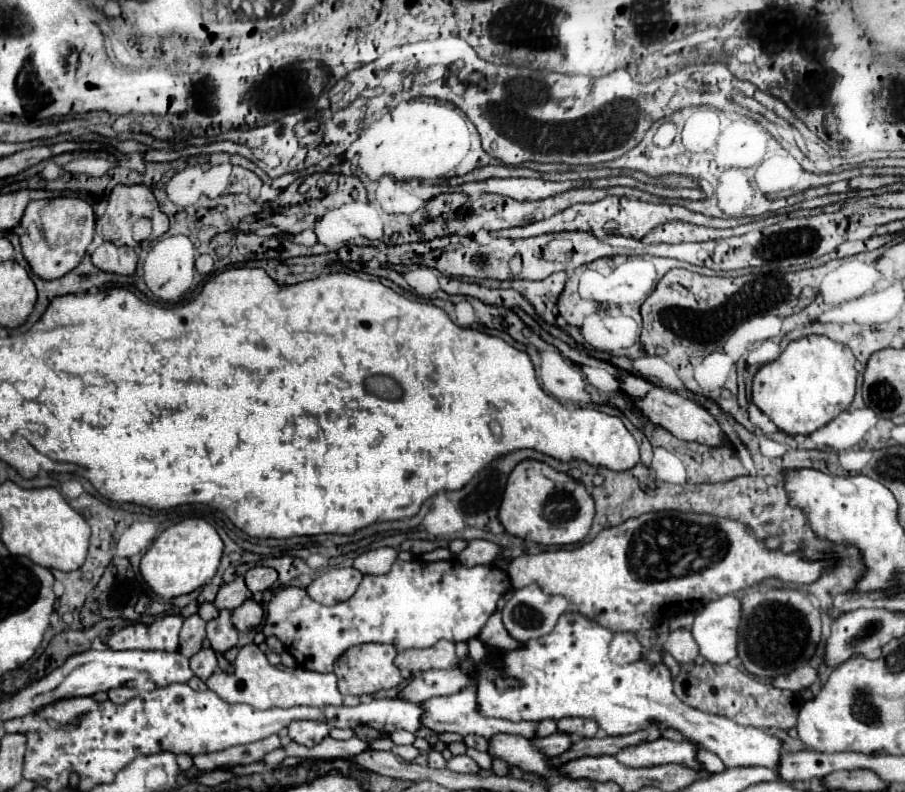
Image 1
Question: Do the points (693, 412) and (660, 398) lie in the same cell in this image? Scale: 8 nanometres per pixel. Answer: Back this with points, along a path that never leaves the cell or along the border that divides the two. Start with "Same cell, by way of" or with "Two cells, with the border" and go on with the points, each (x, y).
Same cell, by way of (684, 407)

